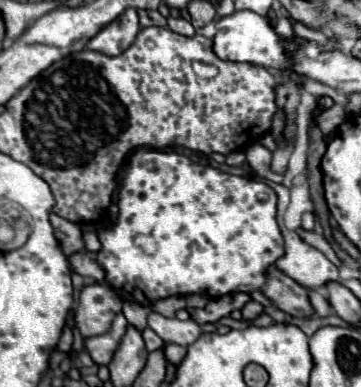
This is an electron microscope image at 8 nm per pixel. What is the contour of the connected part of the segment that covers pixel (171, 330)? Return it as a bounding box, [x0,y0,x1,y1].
[148,311,202,347]

